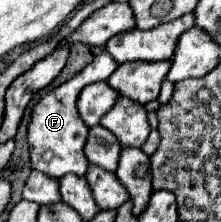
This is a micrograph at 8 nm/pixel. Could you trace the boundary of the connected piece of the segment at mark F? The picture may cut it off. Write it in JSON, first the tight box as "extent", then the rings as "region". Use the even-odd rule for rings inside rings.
{"extent":[28,52,118,178],"region":[[[102,52],[98,54],[84,70],[80,70],[76,76],[72,76],[68,82],[60,84],[58,88],[54,88],[52,92],[44,94],[38,104],[34,106],[32,110],[32,118],[30,118],[30,124],[28,124],[28,146],[30,146],[30,162],[32,162],[32,168],[40,168],[40,172],[44,172],[46,176],[50,178],[62,178],[64,174],[76,174],[76,176],[84,176],[86,170],[42,170],[42,168],[88,168],[88,160],[84,156],[84,142],[86,142],[86,136],[88,136],[88,126],[82,122],[82,118],[78,116],[78,110],[76,110],[76,98],[80,94],[80,90],[92,82],[100,82],[100,80],[108,80],[108,76],[118,68],[118,64],[110,58],[110,54]]]}

